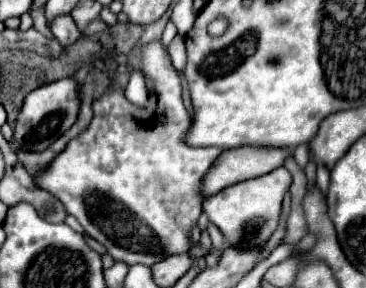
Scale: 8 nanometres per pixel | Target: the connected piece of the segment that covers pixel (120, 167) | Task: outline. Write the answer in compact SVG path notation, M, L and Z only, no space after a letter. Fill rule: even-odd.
M148 43L144 45L142 49L142 75L148 75L154 79L154 87L152 87L152 93L150 93L150 99L148 99L148 105L144 109L132 105L126 97L124 97L124 91L120 89L108 89L98 101L94 101L94 119L90 121L90 125L78 135L74 137L66 147L64 151L60 151L50 163L48 167L44 167L42 171L38 171L34 175L34 181L36 185L40 185L44 191L50 191L54 197L58 197L66 211L70 215L74 215L78 219L78 223L86 229L86 233L96 239L98 243L102 243L106 249L108 249L108 255L112 255L116 261L122 261L126 265L132 265L132 263L142 263L151 267L158 261L158 259L164 259L168 255L174 255L174 253L184 253L190 249L190 231L192 231L192 225L198 221L200 213L202 213L202 201L204 201L204 195L202 195L202 179L204 175L208 173L208 169L212 167L212 163L216 161L216 157L222 153L222 149L218 147L190 147L184 143L184 137L186 137L186 131L190 129L190 123L192 123L192 117L188 115L184 103L182 103L182 85L180 85L180 77L178 73L174 71L172 63L170 63L170 57L166 53L166 49L160 45L160 43Z

